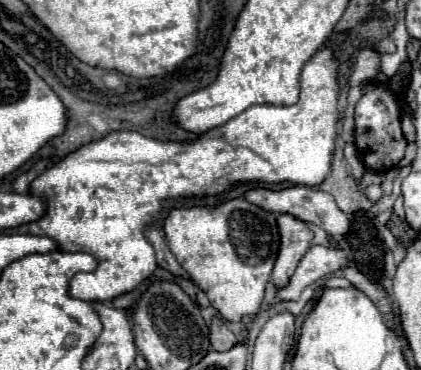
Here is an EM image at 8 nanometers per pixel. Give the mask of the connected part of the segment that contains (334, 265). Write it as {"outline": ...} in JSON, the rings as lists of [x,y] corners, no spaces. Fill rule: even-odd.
{"outline":[[[312,247],[304,259],[300,261],[296,273],[292,275],[286,289],[278,289],[272,301],[290,301],[298,299],[302,289],[310,283],[326,277],[328,273],[336,273],[348,265],[348,251],[338,247]]]}

